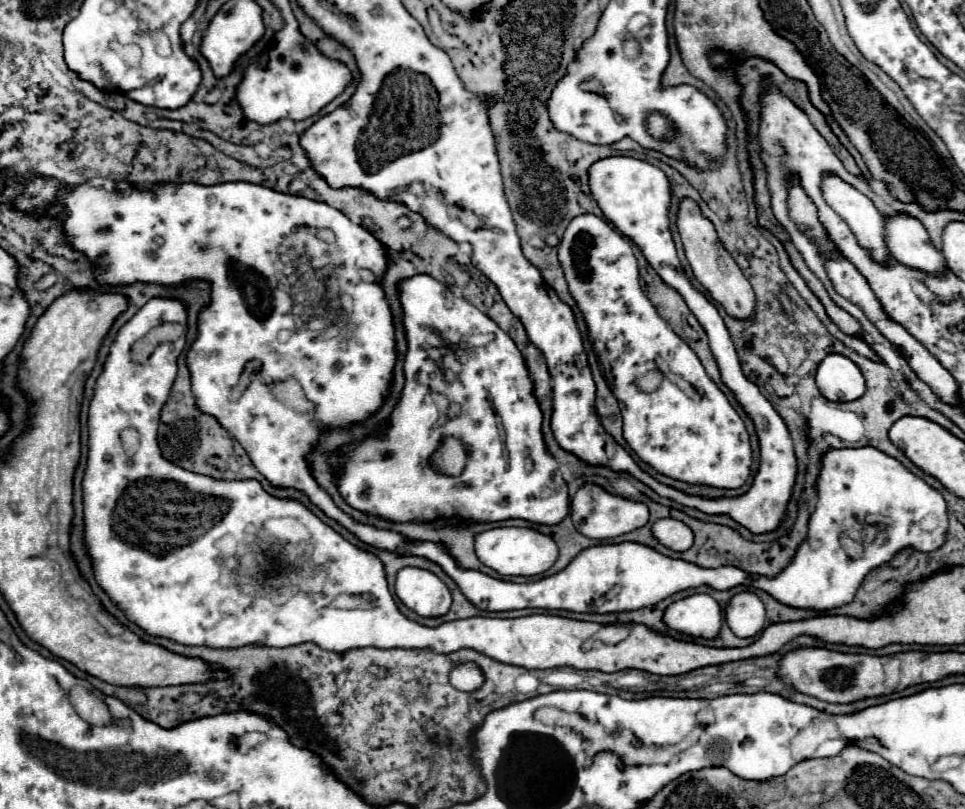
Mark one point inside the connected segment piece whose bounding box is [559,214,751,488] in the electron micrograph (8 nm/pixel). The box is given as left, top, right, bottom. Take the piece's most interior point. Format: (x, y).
(693, 434)

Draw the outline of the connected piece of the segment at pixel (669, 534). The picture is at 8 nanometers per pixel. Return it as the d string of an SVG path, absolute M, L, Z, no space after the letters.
M665 518L657 520L653 524L653 536L667 548L677 550L677 544L681 544L681 520Z

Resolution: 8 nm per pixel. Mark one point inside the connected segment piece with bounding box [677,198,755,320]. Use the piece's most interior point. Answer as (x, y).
(712, 265)

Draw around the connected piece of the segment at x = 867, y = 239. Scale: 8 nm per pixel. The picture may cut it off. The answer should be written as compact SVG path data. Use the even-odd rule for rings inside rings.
M825 174L825 178L821 180L821 190L823 190L825 202L849 224L849 228L857 236L859 244L869 250L871 258L877 260L877 262L883 262L889 256L889 250L887 250L885 240L883 240L885 238L885 234L883 234L883 216L879 214L875 204L865 194L861 194L857 188L849 186L845 180L837 178L835 174Z

